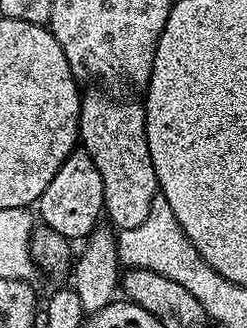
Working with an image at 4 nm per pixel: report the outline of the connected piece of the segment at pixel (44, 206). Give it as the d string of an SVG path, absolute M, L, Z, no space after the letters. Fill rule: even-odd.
M74 150L64 165L56 169L56 177L48 181L48 189L44 189L38 198L36 215L45 226L51 227L69 241L85 240L94 230L104 215L104 181L100 181L100 173L96 165L92 165L92 157L88 157L86 151Z

